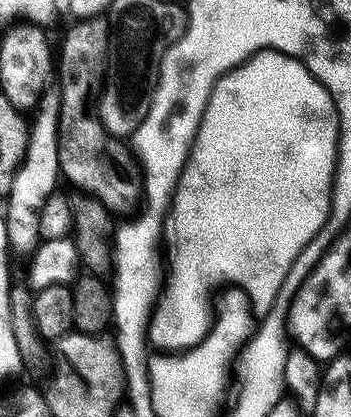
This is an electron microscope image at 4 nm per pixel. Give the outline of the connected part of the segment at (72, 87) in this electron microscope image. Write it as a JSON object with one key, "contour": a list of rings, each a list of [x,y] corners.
{"contour":[[[104,17],[83,18],[72,23],[74,26],[65,34],[65,39],[59,46],[59,61],[55,70],[61,74],[61,107],[59,108],[59,164],[61,165],[61,178],[69,181],[71,185],[78,186],[82,195],[97,198],[104,204],[109,213],[114,216],[120,214],[132,215],[138,209],[143,198],[143,170],[135,157],[134,151],[128,145],[124,146],[122,139],[116,134],[109,133],[108,128],[100,120],[100,117],[91,115],[85,111],[85,102],[93,98],[97,85],[102,85],[107,74],[107,59],[111,54],[111,27]]]}

